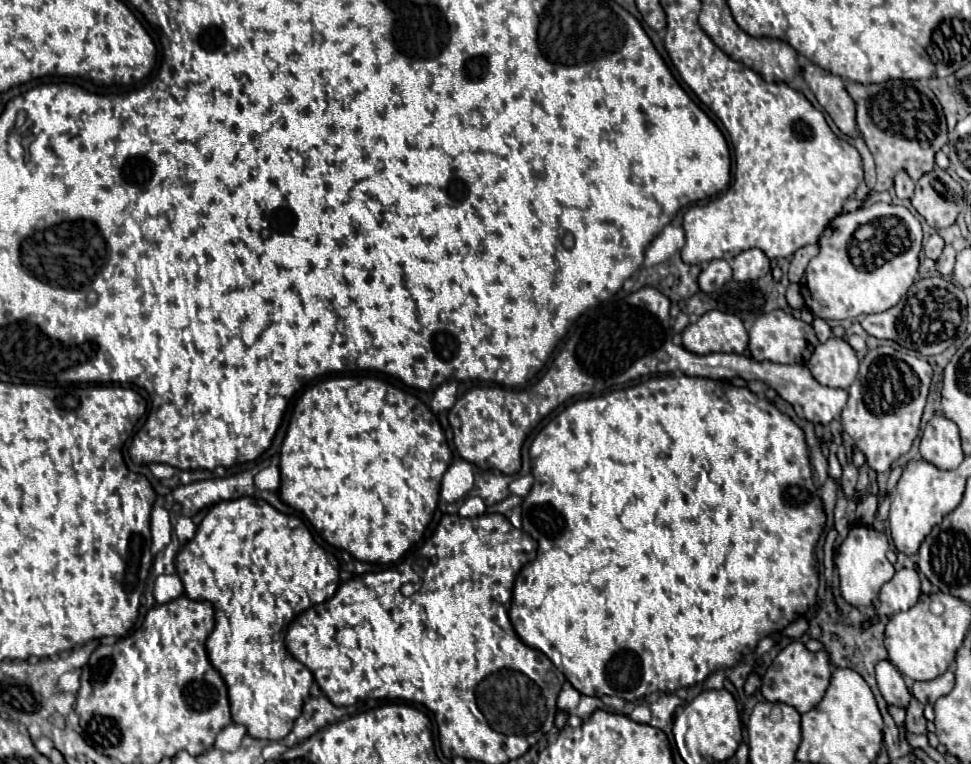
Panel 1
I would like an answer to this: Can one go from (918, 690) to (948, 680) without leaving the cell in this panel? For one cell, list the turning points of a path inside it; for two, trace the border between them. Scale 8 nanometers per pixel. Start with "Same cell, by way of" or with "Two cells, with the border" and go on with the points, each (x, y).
Same cell, by way of (933, 689)

